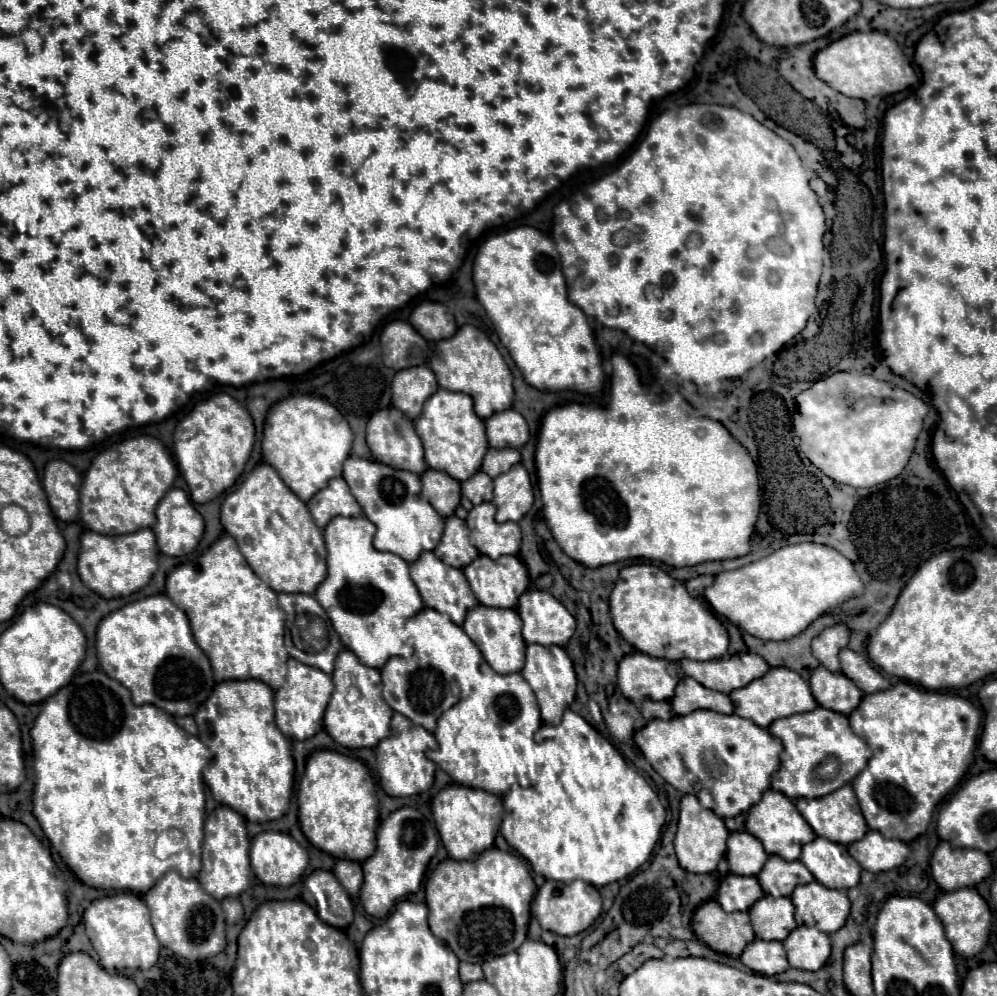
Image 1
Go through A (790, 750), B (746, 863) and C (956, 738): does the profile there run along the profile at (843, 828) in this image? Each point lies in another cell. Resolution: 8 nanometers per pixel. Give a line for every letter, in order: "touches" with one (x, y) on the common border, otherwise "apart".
A: touches (822, 795)
B: apart
C: touches (859, 805)

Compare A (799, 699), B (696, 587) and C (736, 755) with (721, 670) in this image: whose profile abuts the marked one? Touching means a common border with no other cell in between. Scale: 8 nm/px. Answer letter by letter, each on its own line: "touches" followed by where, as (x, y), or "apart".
A: touches (750, 682)
B: apart
C: apart

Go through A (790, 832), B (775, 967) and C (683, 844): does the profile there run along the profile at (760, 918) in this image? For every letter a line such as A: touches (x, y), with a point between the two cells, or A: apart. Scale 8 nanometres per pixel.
A: apart
B: touches (768, 939)
C: apart

